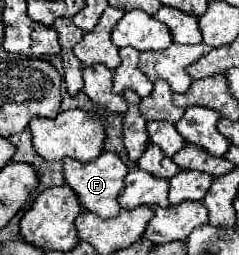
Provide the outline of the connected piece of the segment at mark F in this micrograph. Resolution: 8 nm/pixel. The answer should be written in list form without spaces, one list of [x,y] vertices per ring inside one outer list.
[[[104,151],[98,159],[94,159],[90,163],[78,163],[74,159],[64,159],[62,165],[64,165],[66,185],[76,193],[80,205],[86,211],[92,211],[104,219],[116,217],[120,213],[120,205],[118,205],[116,197],[124,187],[124,177],[128,173],[128,167],[122,163],[122,159],[116,153]]]

